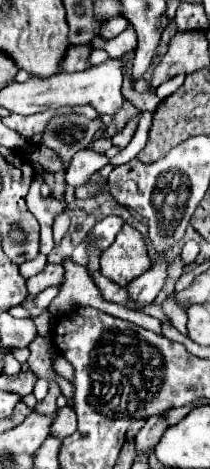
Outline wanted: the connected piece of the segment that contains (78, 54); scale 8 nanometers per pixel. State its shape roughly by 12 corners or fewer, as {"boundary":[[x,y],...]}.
{"boundary":[[91,45],[67,47],[61,71],[87,69]]}

